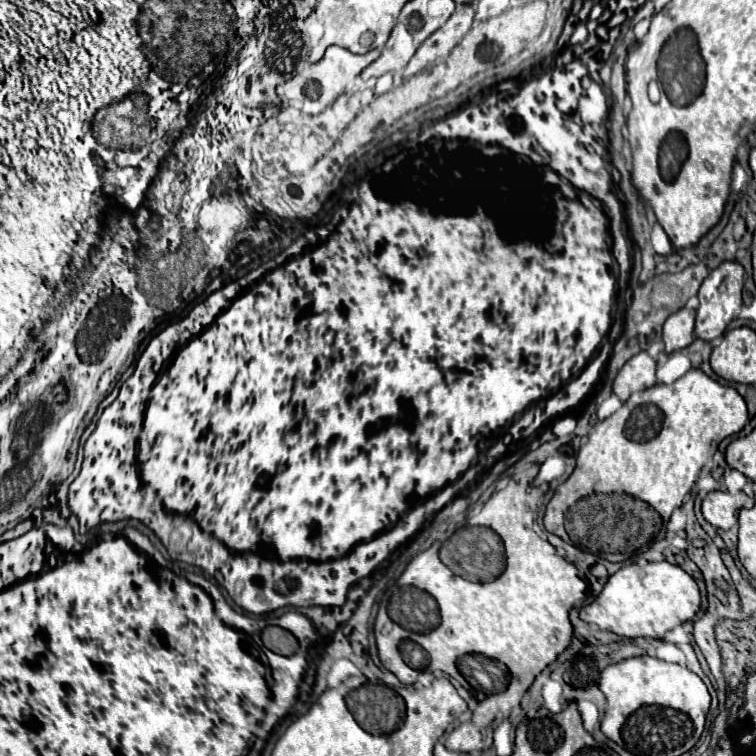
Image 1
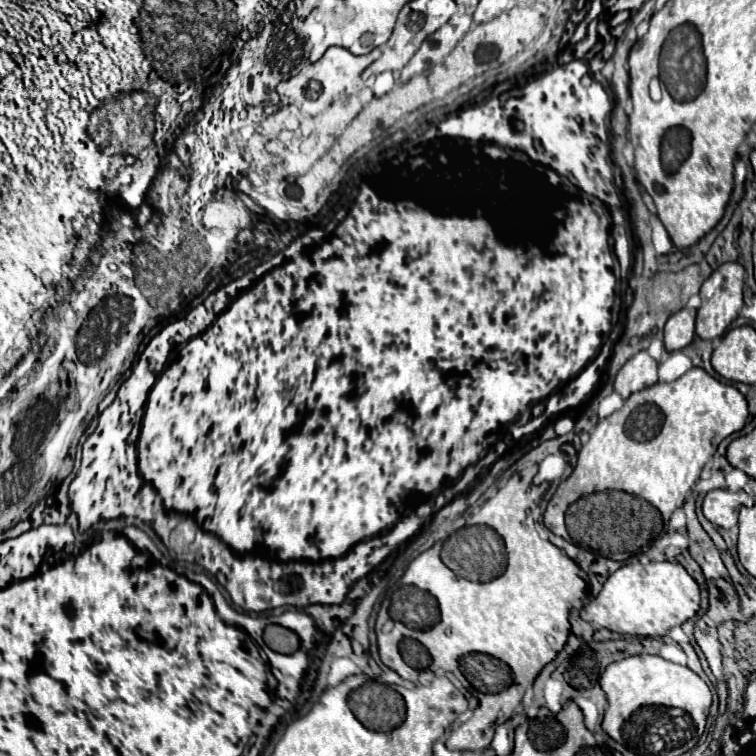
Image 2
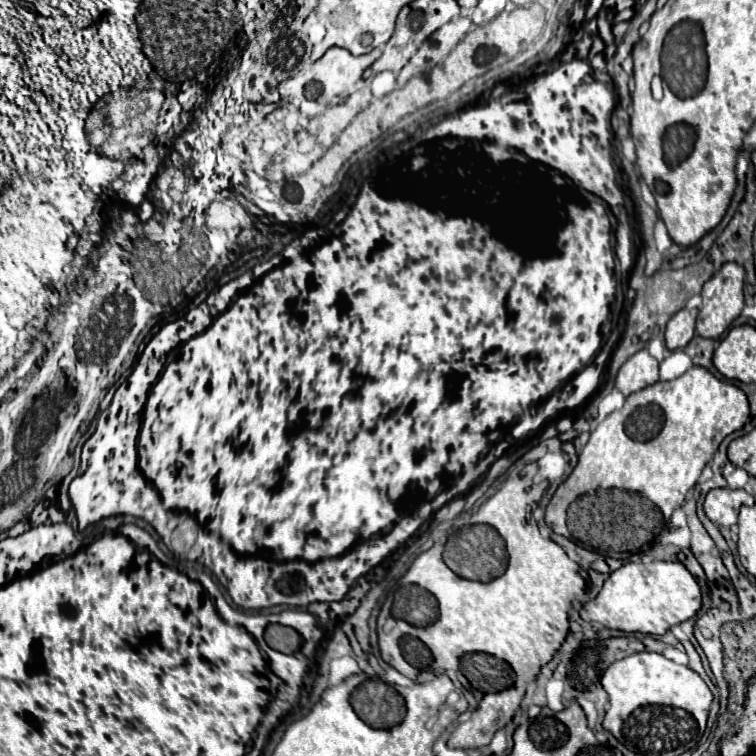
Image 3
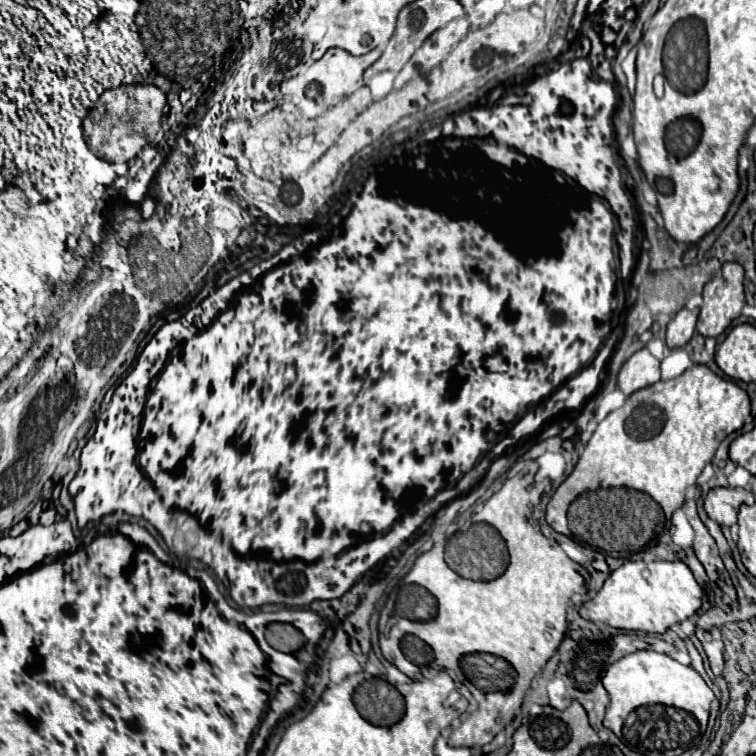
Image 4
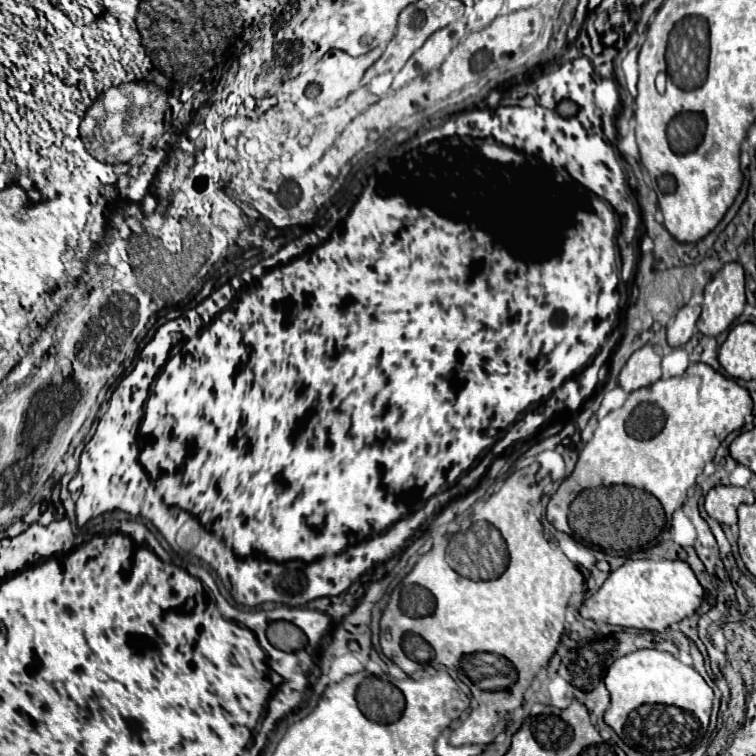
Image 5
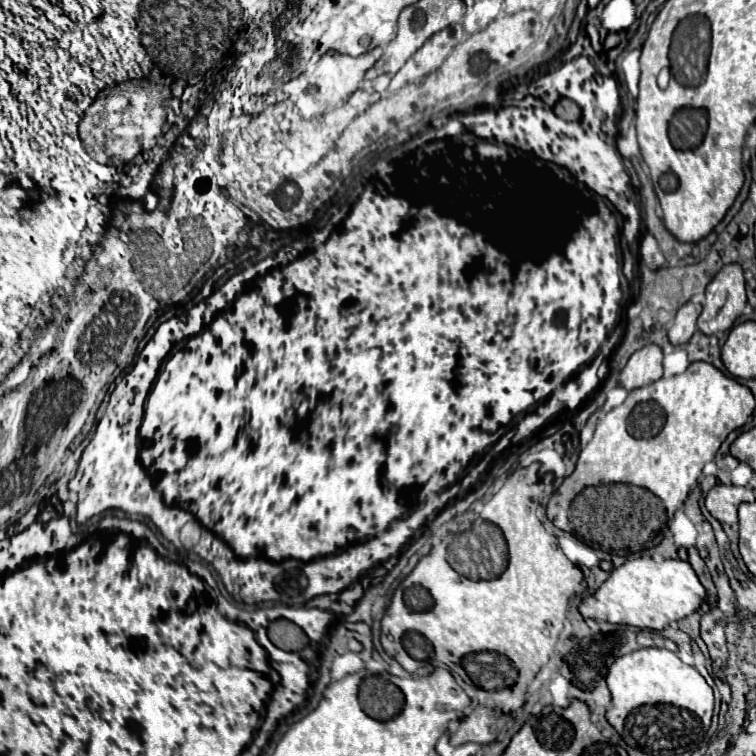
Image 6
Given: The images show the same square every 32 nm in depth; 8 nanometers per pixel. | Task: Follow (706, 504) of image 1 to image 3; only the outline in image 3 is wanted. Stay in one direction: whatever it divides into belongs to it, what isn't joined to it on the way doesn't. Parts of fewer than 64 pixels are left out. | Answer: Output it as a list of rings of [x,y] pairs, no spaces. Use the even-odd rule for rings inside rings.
[[[714,488],[708,492],[704,500],[704,512],[706,516],[718,524],[730,528],[738,522],[738,510],[740,506],[752,506],[754,498],[746,490],[730,490],[730,488]]]

